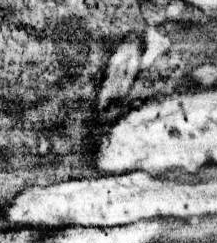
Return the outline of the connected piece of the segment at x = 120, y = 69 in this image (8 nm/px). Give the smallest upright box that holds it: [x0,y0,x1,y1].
[96,33,142,109]

